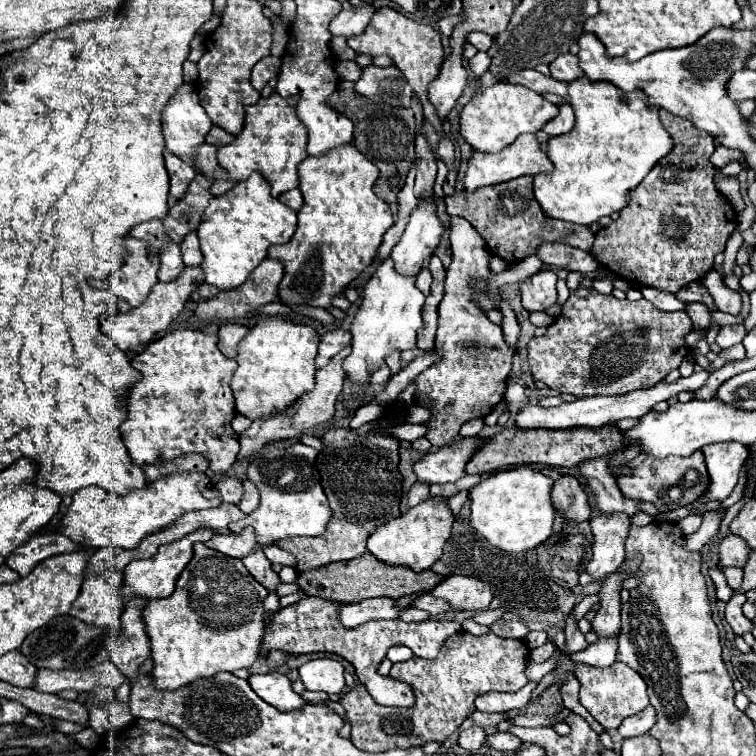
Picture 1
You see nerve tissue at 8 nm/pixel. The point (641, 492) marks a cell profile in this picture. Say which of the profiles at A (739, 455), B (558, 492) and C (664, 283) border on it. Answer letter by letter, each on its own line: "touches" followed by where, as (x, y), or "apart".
A: touches (707, 472)
B: apart
C: apart

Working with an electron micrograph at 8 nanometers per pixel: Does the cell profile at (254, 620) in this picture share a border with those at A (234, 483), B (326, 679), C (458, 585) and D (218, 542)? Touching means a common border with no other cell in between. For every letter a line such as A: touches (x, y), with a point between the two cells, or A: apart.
A: apart
B: apart
C: apart
D: touches (222, 552)

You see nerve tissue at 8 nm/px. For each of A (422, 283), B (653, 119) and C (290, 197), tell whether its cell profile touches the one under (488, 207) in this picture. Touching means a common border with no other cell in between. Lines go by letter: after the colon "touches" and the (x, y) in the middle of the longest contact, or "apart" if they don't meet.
A: apart
B: touches (548, 214)
C: apart

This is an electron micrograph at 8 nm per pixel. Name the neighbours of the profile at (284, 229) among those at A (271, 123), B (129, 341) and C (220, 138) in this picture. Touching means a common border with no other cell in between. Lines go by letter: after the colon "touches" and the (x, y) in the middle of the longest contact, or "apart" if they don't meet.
A: touches (259, 174)
B: touches (203, 273)
C: apart

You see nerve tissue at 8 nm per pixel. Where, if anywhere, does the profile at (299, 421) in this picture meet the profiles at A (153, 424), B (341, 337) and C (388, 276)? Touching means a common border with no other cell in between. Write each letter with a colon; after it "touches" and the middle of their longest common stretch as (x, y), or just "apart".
A: touches (239, 447)
B: touches (333, 357)
C: touches (343, 361)

